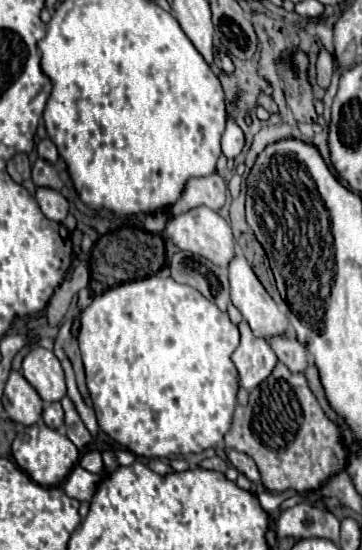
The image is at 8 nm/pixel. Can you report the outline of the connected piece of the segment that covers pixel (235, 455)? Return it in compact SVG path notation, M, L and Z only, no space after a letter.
M226 449L226 453L228 453L230 463L232 463L240 473L244 473L252 483L260 483L260 473L258 473L258 467L256 467L256 463L254 463L252 457L248 457L248 455L244 455L244 453L238 453L238 451L230 451L230 449Z

